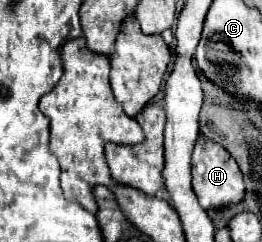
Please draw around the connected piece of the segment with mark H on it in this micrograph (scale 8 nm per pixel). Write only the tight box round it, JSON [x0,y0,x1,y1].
[192,136,244,208]

